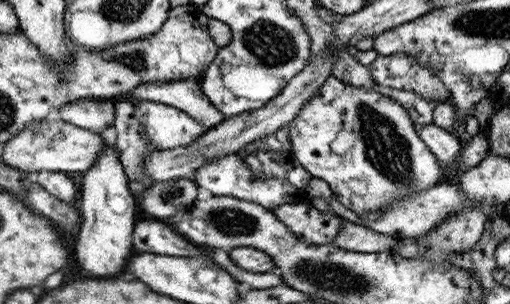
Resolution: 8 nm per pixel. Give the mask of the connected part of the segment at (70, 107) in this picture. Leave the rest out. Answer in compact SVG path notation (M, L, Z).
M80 99L61 105L54 113L62 120L100 134L114 125L115 104L105 99Z

